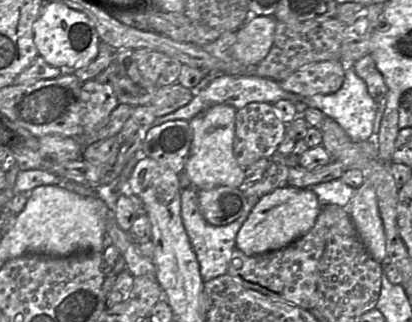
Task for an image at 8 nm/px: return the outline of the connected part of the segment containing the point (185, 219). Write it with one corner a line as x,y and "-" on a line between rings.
185,171
178,175
180,187
183,189
181,192
182,222
190,240
193,251
198,260
201,278
204,282
208,282
213,278
227,274
231,255
234,248
236,247
235,240
238,231
248,218
252,209
262,197
258,197
255,195
246,197
246,208
244,209
242,215
232,223
222,226
211,225
204,219
201,214
198,199
199,189
192,186
192,183
186,175

